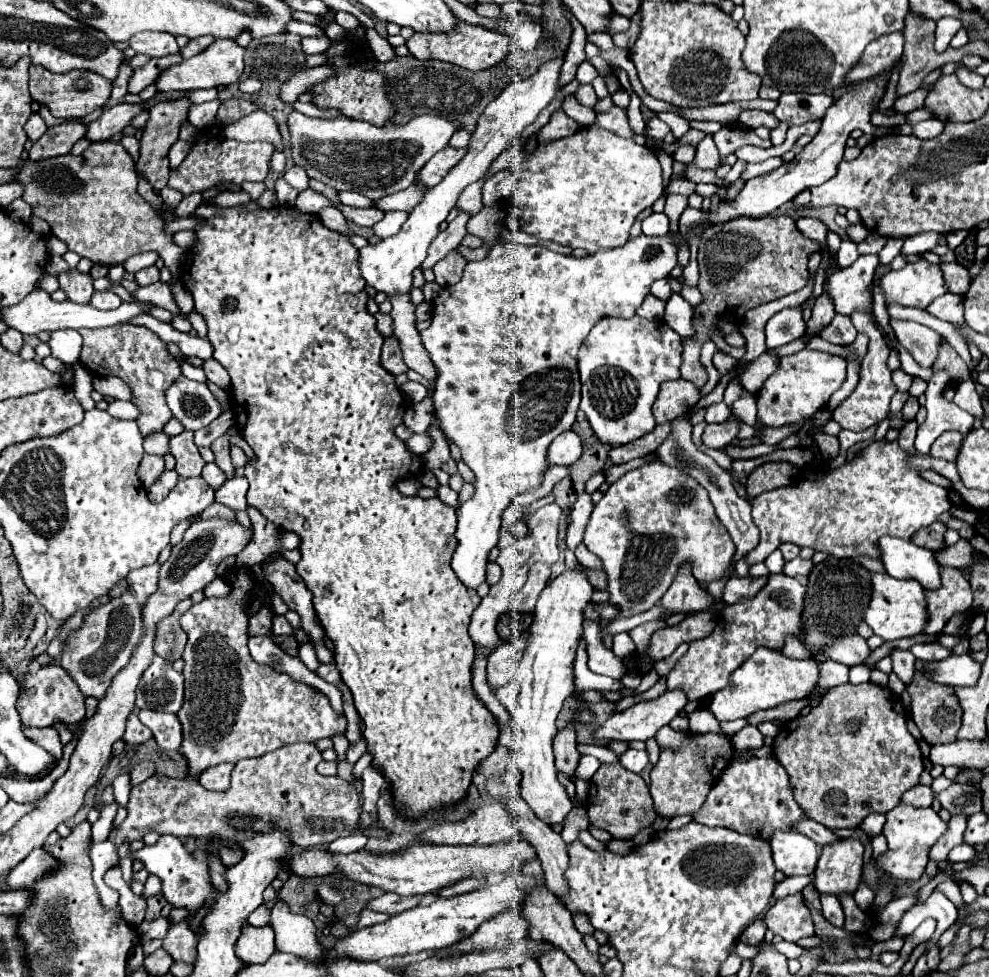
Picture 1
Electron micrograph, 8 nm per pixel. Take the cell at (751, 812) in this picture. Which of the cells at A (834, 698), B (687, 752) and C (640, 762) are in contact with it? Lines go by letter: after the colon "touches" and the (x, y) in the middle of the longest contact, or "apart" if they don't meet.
A: touches (789, 785)
B: touches (711, 788)
C: apart

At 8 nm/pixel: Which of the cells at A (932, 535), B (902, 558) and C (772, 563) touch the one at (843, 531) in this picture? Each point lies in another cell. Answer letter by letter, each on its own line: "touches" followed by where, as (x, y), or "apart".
A: touches (922, 527)
B: touches (887, 535)
C: touches (770, 553)

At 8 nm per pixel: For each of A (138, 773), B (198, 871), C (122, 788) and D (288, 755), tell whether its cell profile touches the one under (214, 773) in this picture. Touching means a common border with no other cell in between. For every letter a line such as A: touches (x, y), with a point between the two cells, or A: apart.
A: apart
B: apart
C: apart
D: touches (217, 790)

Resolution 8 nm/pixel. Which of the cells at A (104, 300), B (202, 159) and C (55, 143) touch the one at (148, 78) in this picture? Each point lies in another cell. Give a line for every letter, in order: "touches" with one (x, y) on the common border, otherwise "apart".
A: apart
B: apart
C: apart

